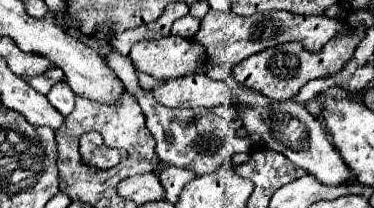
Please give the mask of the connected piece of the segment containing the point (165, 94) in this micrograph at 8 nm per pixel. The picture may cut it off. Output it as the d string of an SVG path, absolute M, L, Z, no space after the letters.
M187 75L187 77L165 81L165 83L161 83L153 89L153 97L165 107L191 107L191 109L193 107L213 109L213 107L219 107L219 105L227 105L231 101L225 83L215 81L209 75Z

